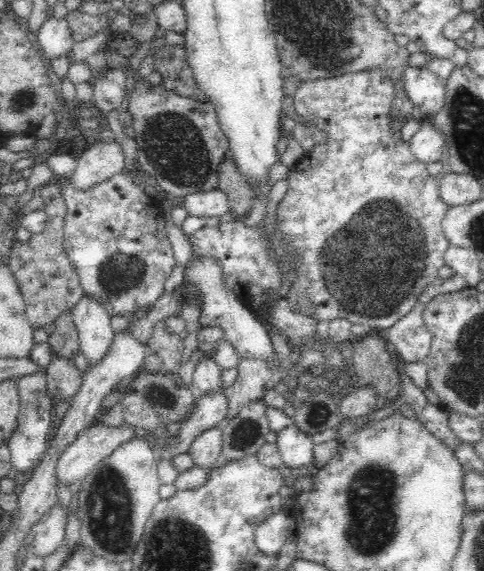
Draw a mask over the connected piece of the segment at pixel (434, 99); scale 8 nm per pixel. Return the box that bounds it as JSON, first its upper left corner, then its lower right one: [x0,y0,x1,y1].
[404,66,447,116]

